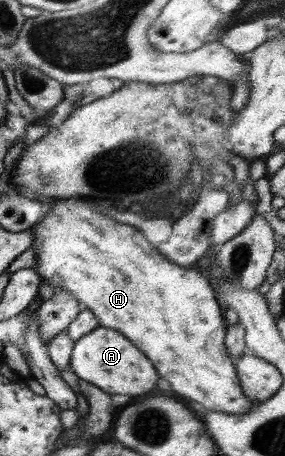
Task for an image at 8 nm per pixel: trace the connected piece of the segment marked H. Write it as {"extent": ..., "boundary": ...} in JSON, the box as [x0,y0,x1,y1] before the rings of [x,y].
{"extent":[30,199,260,414],"boundary":[[[82,199],[75,204],[51,201],[50,210],[30,229],[34,235],[34,269],[38,271],[38,275],[51,287],[71,293],[84,308],[92,311],[101,327],[121,331],[135,347],[139,347],[149,357],[157,373],[171,383],[175,393],[189,397],[187,400],[197,401],[207,409],[226,414],[246,414],[258,407],[260,402],[250,401],[241,389],[236,367],[225,351],[225,308],[221,305],[219,309],[215,286],[200,272],[168,260],[145,239],[141,230],[103,214],[93,200]]]}

